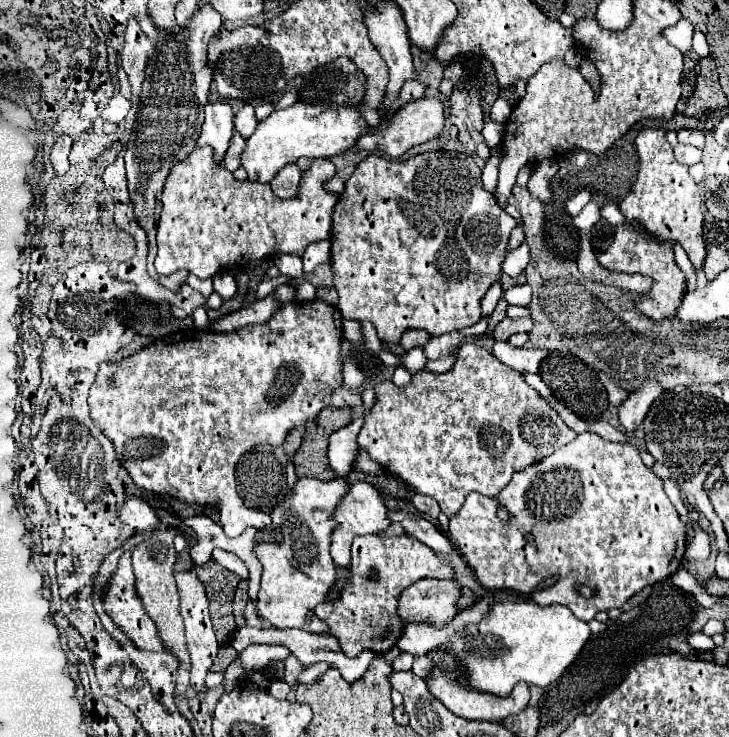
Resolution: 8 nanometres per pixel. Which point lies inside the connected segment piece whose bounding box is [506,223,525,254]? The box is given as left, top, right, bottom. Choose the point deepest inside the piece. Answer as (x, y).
(517, 236)

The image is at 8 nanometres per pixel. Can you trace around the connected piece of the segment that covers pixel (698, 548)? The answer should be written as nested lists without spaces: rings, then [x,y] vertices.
[[[694,522],[694,538],[686,548],[686,560],[706,560],[710,556],[710,538],[708,534]]]

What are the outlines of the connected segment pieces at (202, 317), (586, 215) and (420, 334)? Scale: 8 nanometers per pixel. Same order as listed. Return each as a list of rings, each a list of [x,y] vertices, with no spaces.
[[[196,308],[192,312],[192,320],[194,320],[194,328],[196,330],[210,328],[210,320],[208,320],[208,314],[206,314],[206,308]]]
[[[588,202],[578,216],[572,216],[572,224],[574,224],[578,230],[590,230],[590,228],[600,220],[598,208],[600,208],[600,206],[598,206],[596,202]]]
[[[406,330],[400,338],[400,346],[404,350],[410,350],[410,348],[416,348],[416,346],[424,346],[428,340],[430,340],[430,334],[424,332],[424,330]]]

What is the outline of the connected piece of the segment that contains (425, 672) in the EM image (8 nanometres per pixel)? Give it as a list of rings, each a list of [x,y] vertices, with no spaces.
[[[424,654],[424,656],[416,656],[414,658],[414,666],[412,666],[412,674],[420,676],[420,678],[430,678],[432,676],[432,668],[434,668],[434,660],[432,654]]]

